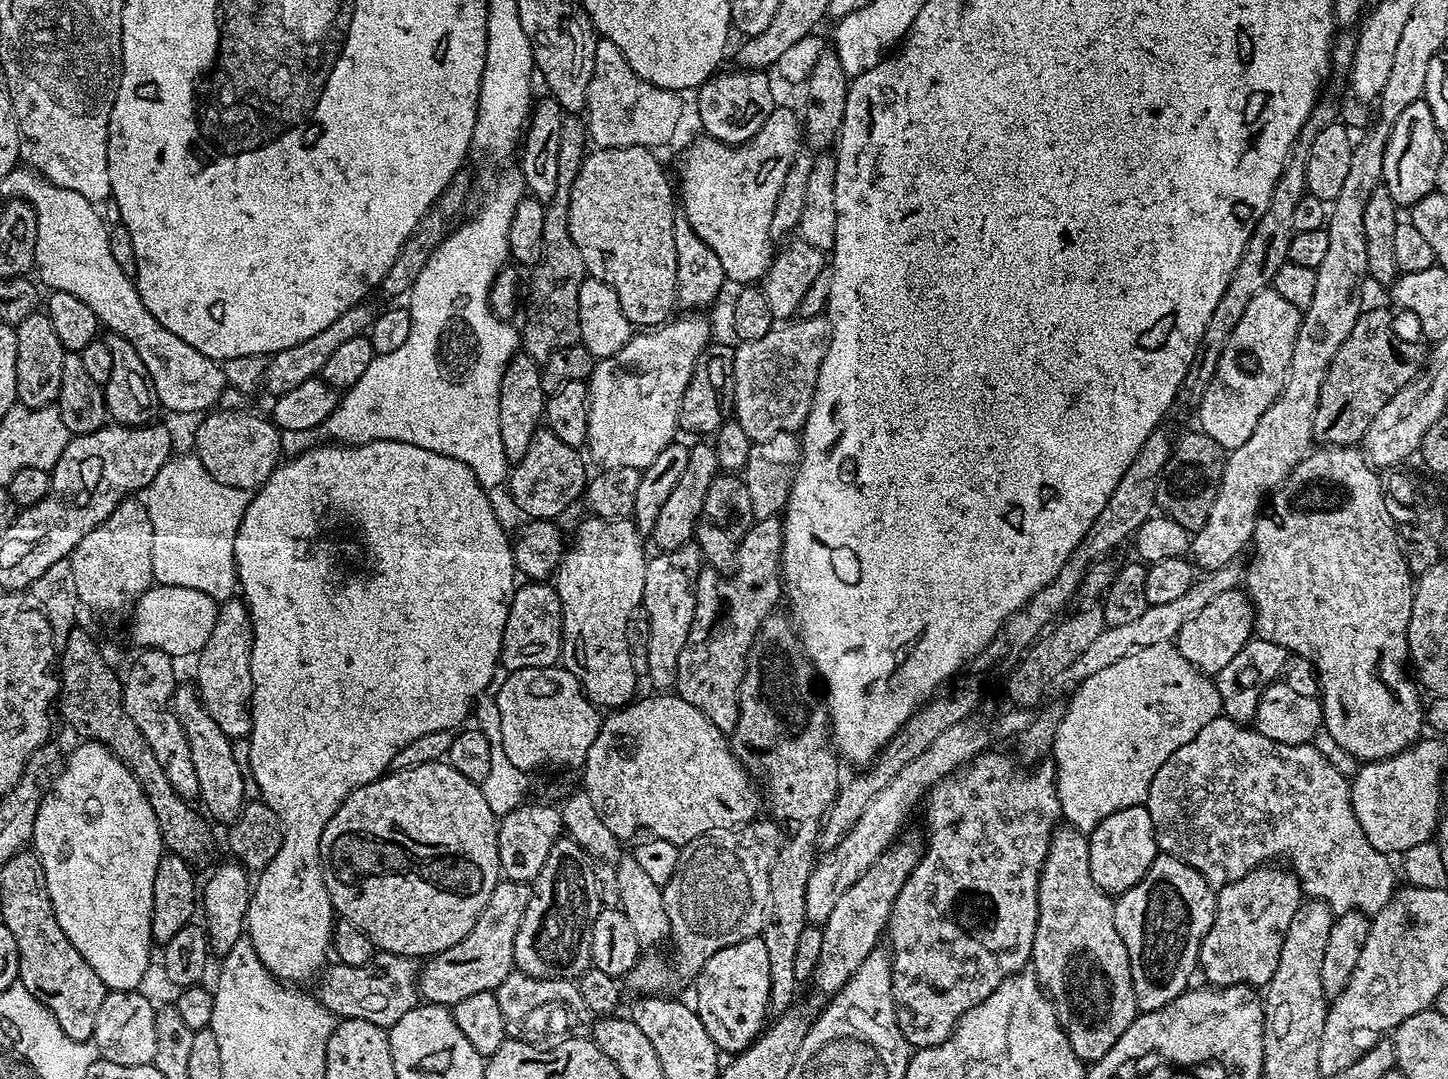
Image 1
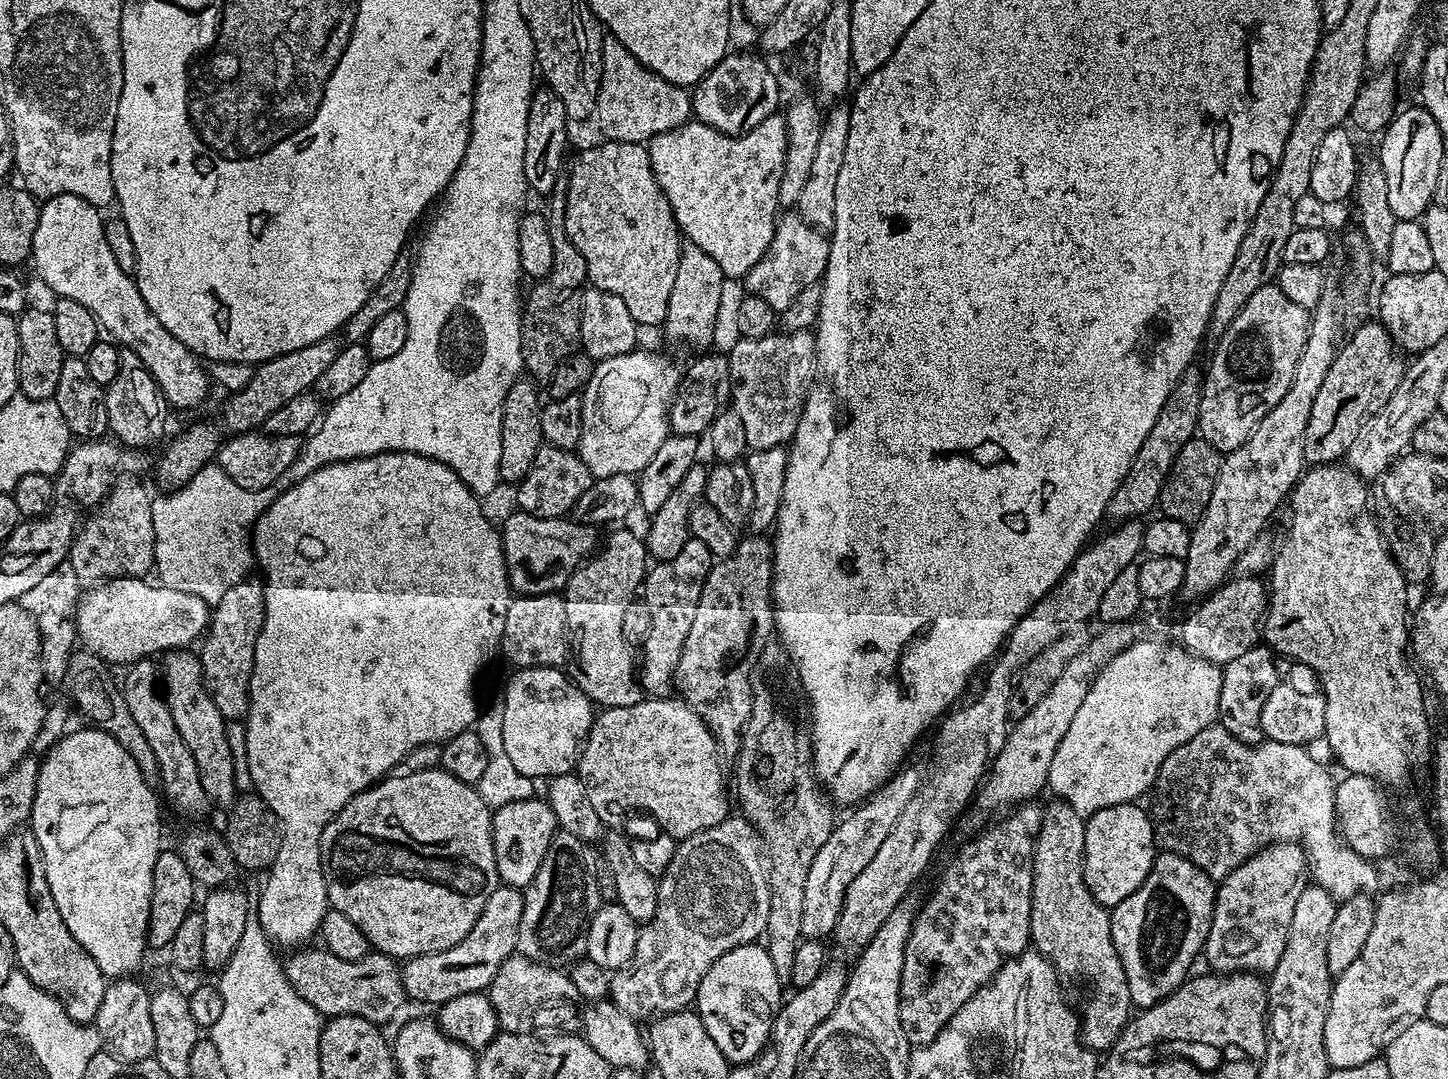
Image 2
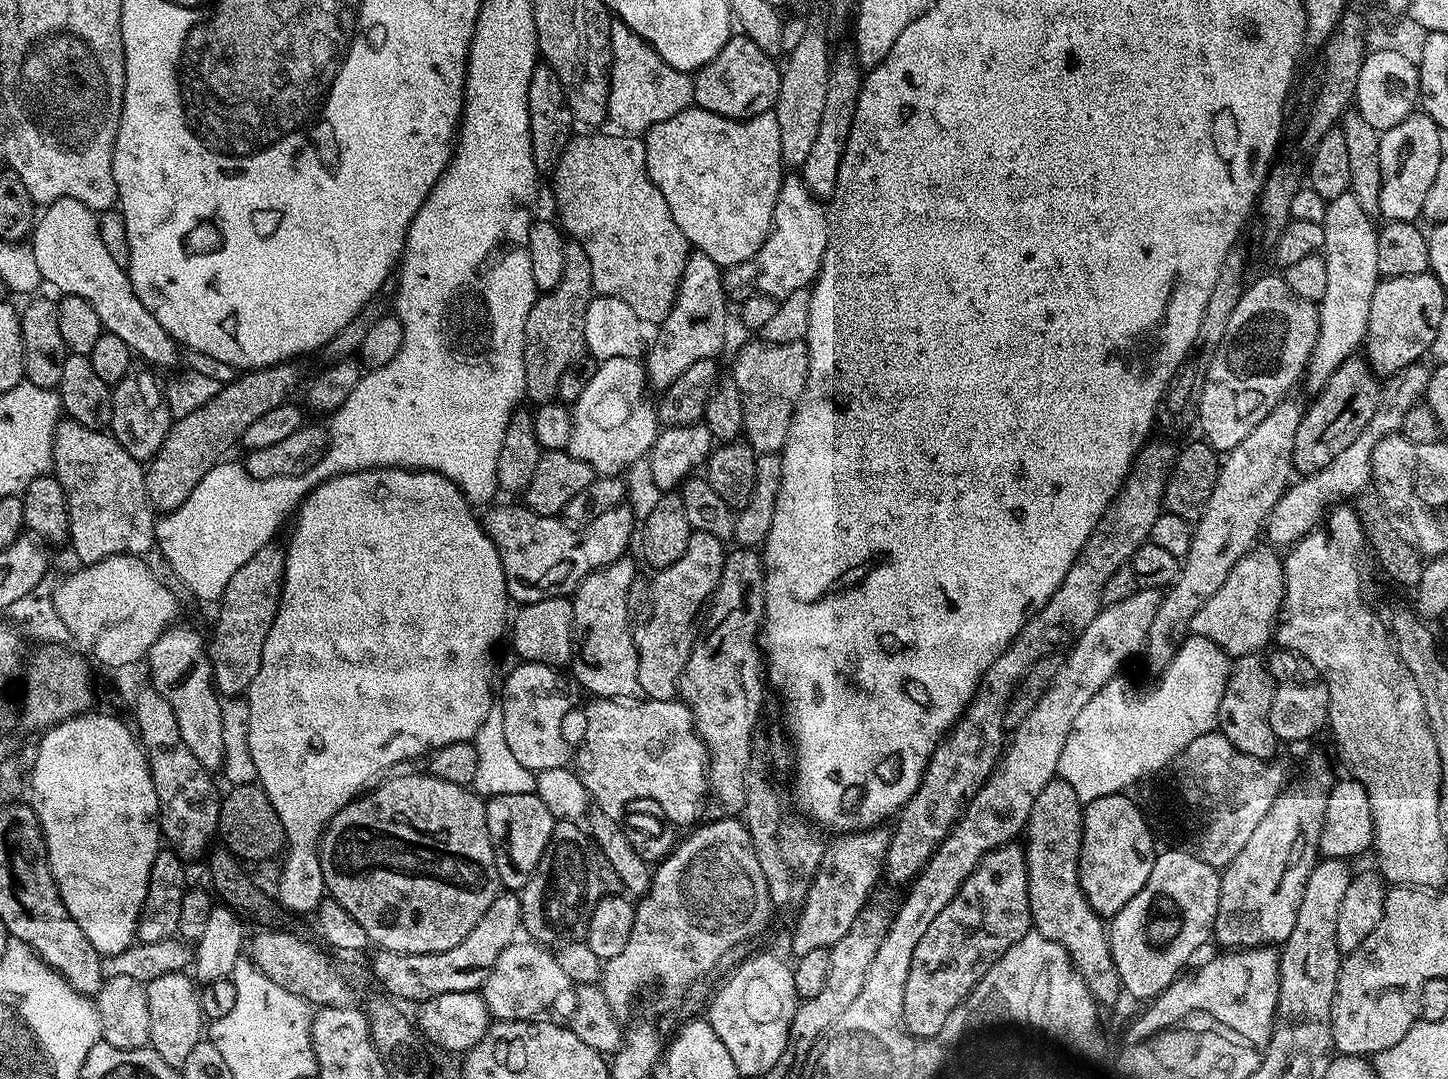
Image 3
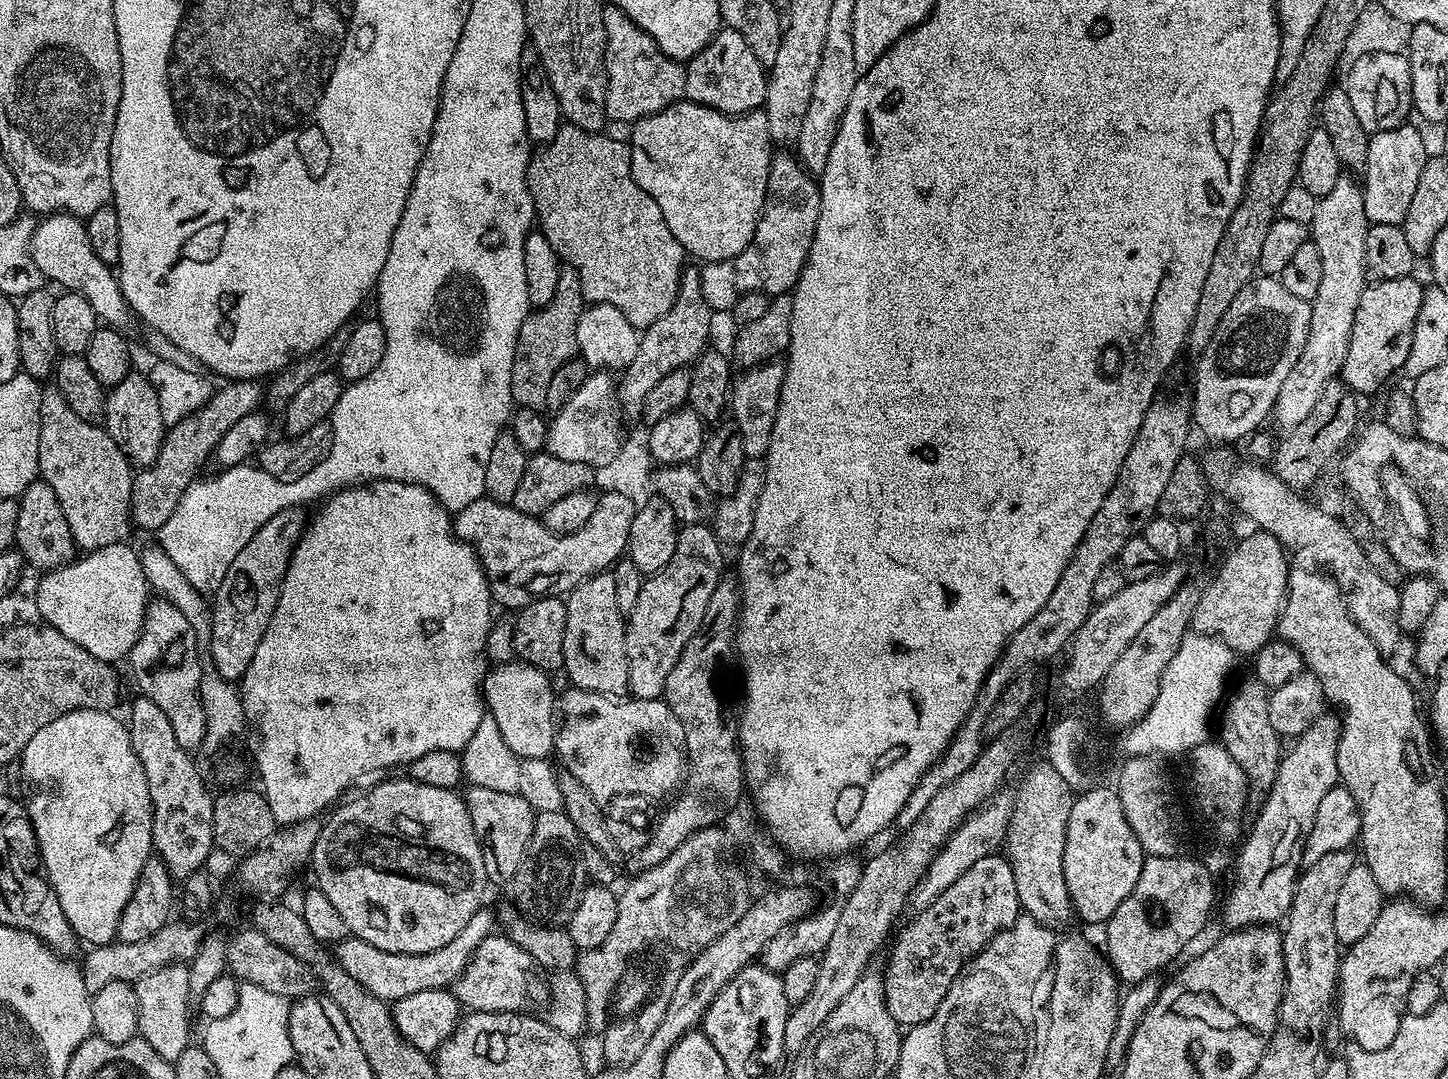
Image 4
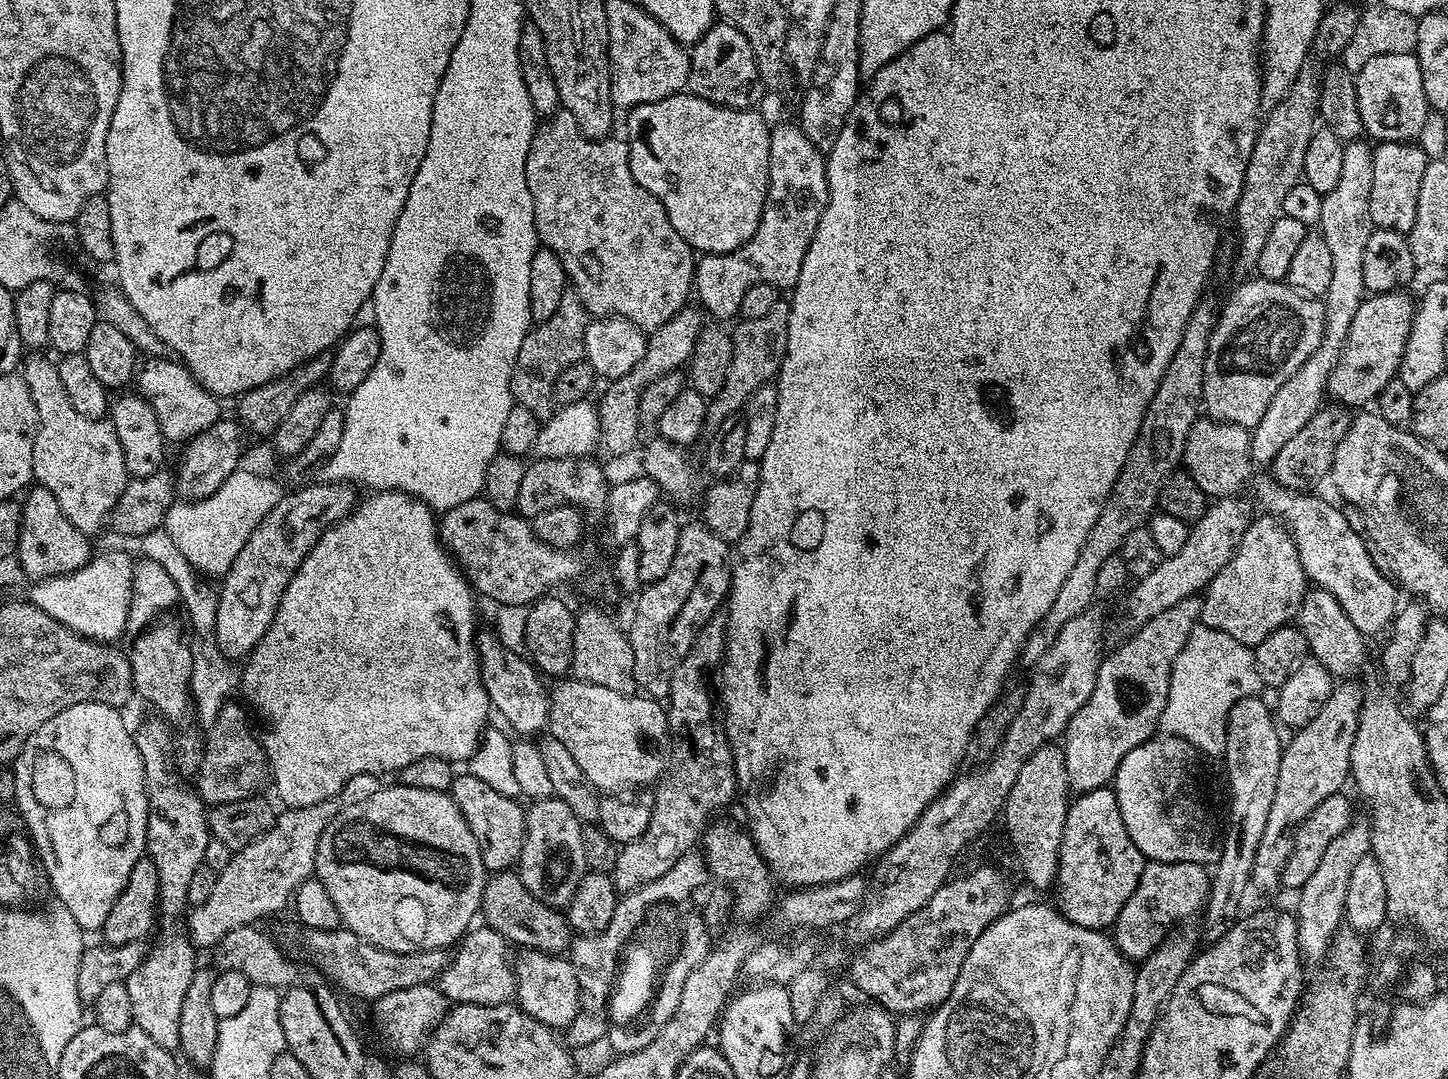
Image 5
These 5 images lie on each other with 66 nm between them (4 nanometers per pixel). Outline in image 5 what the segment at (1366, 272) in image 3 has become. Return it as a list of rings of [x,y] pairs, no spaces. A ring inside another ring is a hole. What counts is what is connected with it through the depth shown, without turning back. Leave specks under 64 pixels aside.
[[[1364,138],[1347,141],[1342,154],[1342,174],[1338,177],[1338,186],[1323,193],[1322,218],[1318,231],[1326,238],[1334,259],[1330,290],[1324,300],[1324,337],[1318,350],[1314,350],[1314,354],[1310,354],[1310,358],[1306,358],[1306,362],[1302,362],[1302,366],[1298,366],[1298,370],[1294,370],[1294,374],[1290,374],[1290,378],[1286,378],[1286,382],[1278,386],[1278,394],[1270,398],[1266,414],[1262,414],[1256,427],[1251,429],[1250,451],[1253,465],[1271,465],[1278,450],[1282,450],[1282,446],[1286,446],[1286,442],[1290,442],[1290,438],[1294,438],[1294,434],[1298,434],[1298,430],[1302,430],[1302,426],[1306,426],[1306,422],[1310,422],[1310,418],[1314,418],[1314,414],[1325,403],[1328,379],[1348,340],[1350,322],[1354,322],[1360,301],[1365,299],[1362,253],[1366,251],[1366,238],[1370,238],[1374,227],[1370,218],[1370,189],[1374,187],[1372,149],[1373,145]]]

